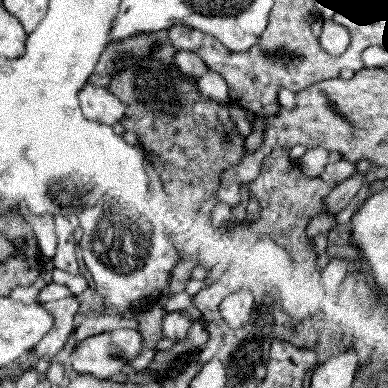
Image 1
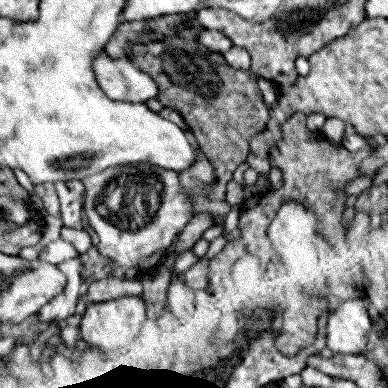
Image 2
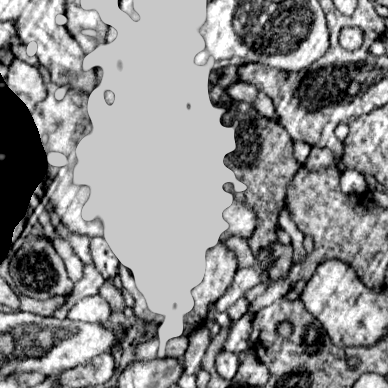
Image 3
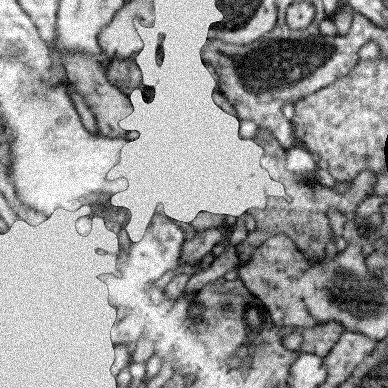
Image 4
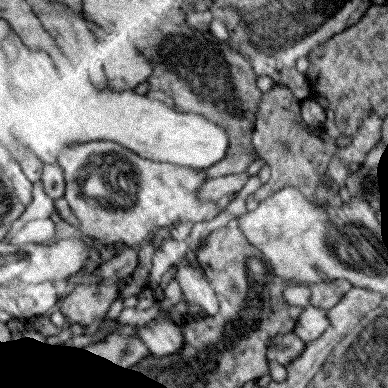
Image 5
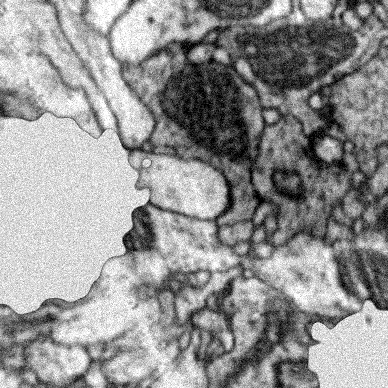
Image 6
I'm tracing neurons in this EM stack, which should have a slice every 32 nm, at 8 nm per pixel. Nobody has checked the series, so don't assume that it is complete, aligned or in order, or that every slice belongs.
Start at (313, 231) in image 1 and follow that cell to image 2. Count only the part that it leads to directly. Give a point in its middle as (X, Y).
(356, 187)

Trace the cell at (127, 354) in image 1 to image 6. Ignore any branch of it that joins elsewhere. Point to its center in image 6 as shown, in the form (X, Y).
(127, 370)

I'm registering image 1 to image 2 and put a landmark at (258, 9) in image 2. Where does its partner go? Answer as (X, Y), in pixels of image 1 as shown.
(235, 34)

